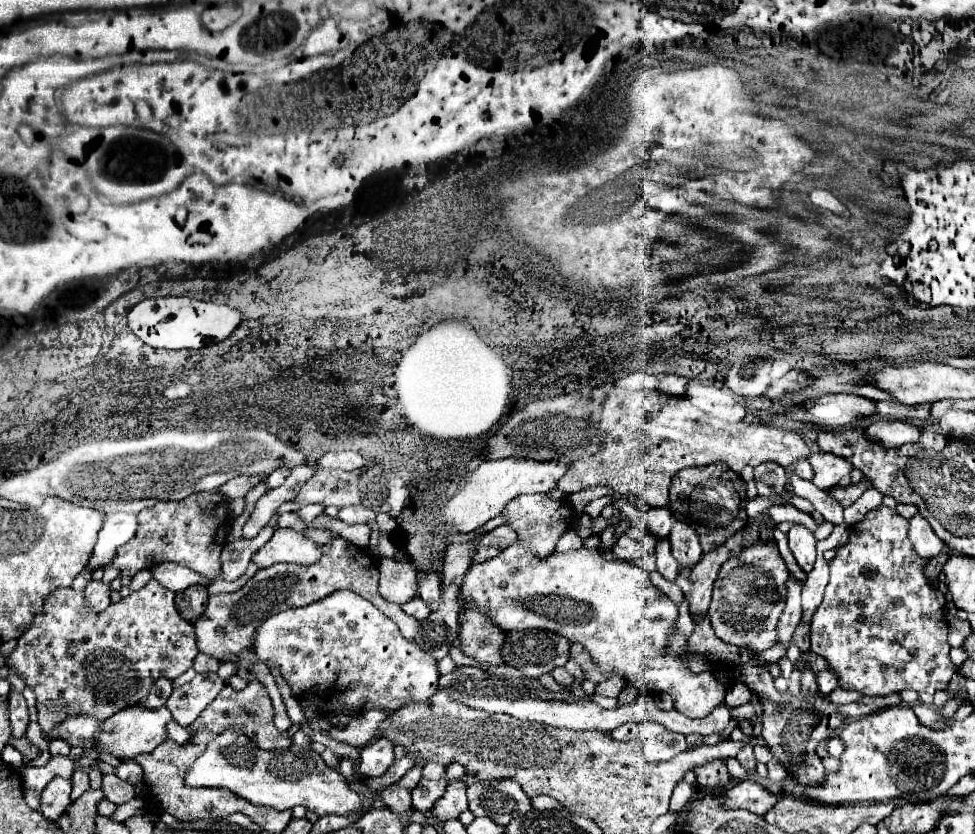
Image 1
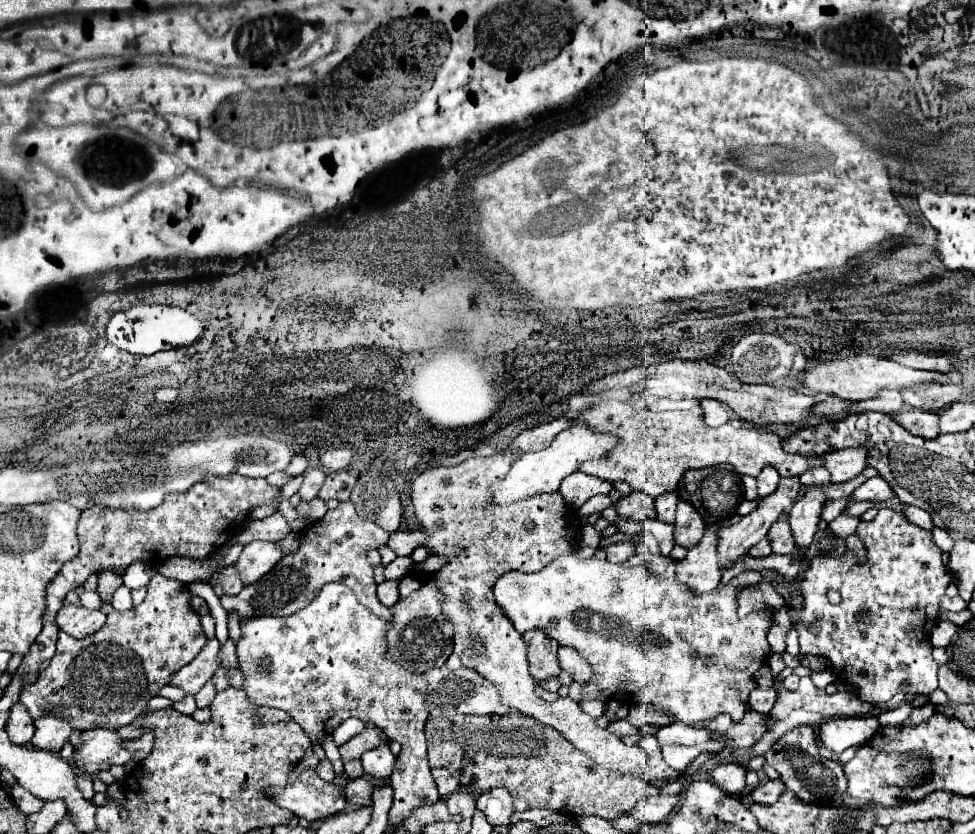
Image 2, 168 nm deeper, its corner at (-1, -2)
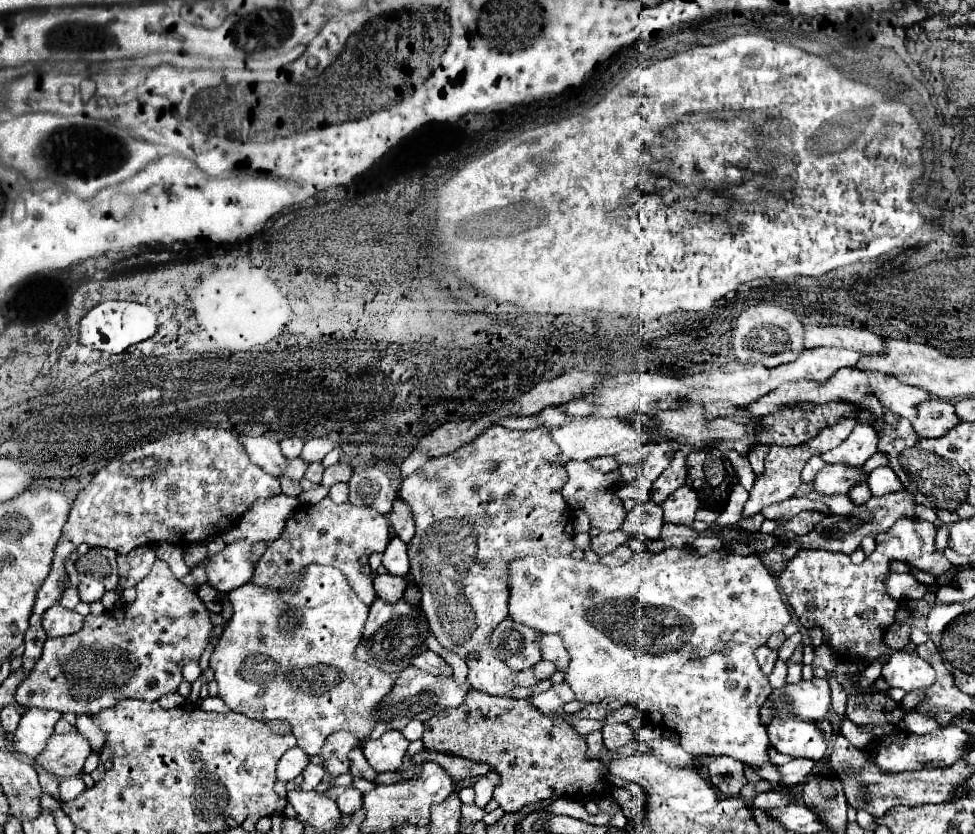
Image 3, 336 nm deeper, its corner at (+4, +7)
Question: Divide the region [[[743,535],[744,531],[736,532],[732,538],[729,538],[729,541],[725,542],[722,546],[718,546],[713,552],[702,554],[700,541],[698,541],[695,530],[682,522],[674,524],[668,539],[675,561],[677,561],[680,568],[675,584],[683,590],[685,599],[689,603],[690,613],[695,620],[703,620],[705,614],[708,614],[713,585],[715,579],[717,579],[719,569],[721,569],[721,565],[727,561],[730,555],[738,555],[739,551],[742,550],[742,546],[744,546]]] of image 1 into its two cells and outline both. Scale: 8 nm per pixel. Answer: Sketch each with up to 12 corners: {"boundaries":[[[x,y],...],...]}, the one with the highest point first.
{"boundaries":[[[675,523],[668,539],[680,569],[699,563],[702,548],[693,528]],[[744,531],[713,552],[691,570],[679,569],[692,618],[703,620],[721,565],[738,555]]]}

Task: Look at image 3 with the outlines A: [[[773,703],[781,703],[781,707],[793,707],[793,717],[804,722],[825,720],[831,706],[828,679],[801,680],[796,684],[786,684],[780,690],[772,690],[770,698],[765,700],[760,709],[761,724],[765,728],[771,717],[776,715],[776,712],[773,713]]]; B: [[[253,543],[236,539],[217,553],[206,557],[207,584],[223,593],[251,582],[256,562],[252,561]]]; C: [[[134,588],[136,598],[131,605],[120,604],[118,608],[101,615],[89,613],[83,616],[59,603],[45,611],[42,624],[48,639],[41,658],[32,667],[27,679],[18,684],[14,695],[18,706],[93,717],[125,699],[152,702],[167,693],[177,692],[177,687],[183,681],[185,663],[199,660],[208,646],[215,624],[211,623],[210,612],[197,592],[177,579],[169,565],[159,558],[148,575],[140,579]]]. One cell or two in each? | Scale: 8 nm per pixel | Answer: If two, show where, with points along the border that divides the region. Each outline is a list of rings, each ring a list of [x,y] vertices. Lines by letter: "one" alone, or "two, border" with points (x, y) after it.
A: one
B: one
C: two, border (84, 616), (82, 626), (76, 632), (62, 636), (50, 636), (48, 638)

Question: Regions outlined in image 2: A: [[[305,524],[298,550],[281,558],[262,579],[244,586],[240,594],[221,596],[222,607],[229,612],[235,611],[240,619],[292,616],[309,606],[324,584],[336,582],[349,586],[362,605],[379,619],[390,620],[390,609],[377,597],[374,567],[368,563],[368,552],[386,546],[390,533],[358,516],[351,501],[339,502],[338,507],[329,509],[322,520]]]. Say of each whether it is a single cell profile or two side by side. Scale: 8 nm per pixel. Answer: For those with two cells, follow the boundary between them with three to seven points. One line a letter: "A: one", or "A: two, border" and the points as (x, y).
A: one

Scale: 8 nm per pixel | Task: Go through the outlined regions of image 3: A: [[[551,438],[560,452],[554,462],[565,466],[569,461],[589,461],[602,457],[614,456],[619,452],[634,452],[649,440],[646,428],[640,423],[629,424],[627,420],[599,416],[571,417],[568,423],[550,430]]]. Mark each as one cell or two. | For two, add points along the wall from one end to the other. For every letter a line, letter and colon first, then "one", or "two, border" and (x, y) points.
A: one

